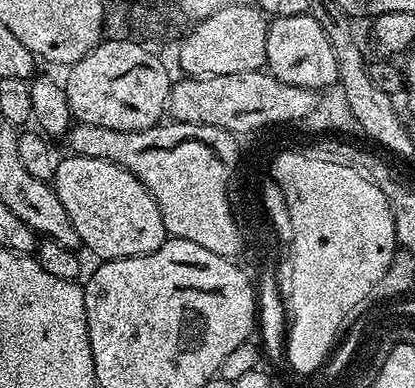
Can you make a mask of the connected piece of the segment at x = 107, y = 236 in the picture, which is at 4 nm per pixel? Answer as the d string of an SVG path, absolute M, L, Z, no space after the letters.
M66 155L59 160L52 184L82 245L102 261L148 255L168 239L156 199L136 175L116 163Z

